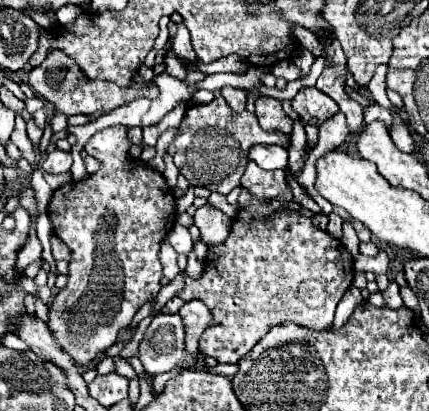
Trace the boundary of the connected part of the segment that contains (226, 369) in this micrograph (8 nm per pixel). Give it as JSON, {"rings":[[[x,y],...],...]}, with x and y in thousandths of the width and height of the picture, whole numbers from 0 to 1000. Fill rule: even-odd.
{"rings":[[[508,886],[497,895],[480,893],[476,900],[494,910],[510,910],[510,912],[541,920],[555,903],[555,888],[552,886]]]}

